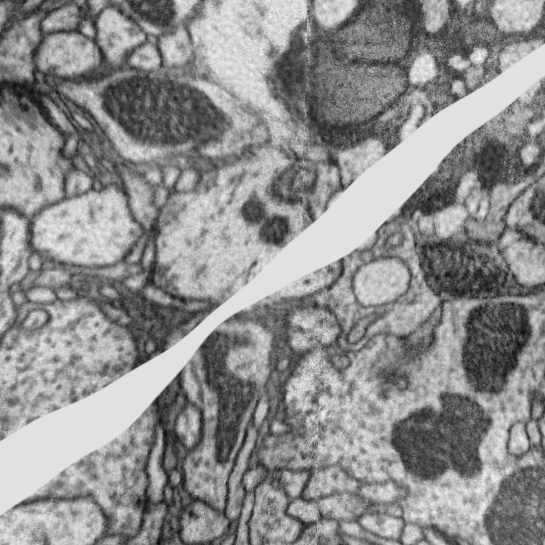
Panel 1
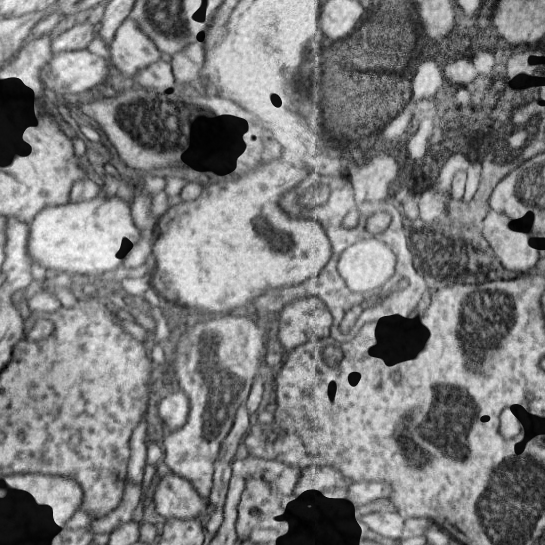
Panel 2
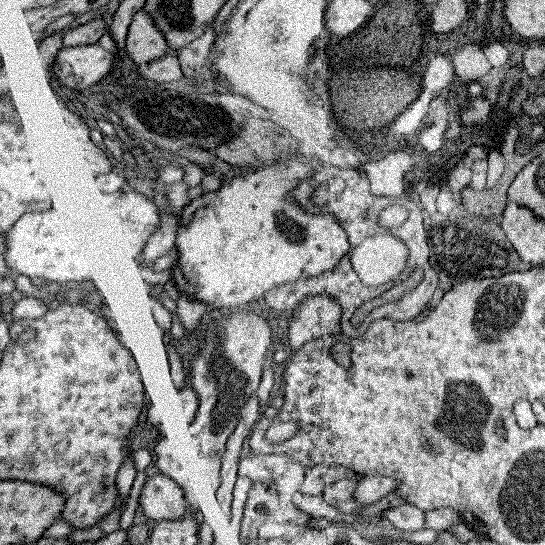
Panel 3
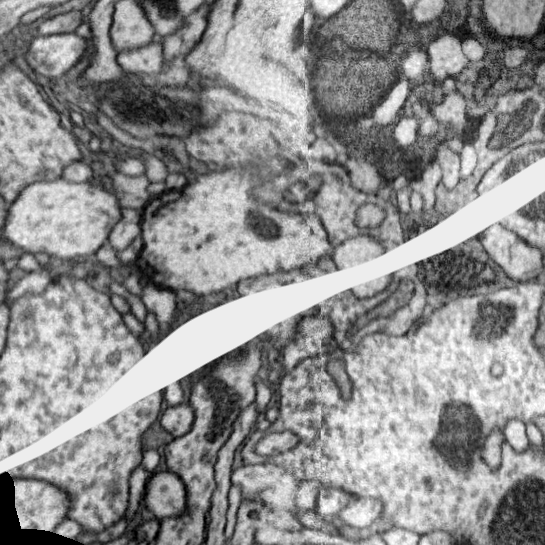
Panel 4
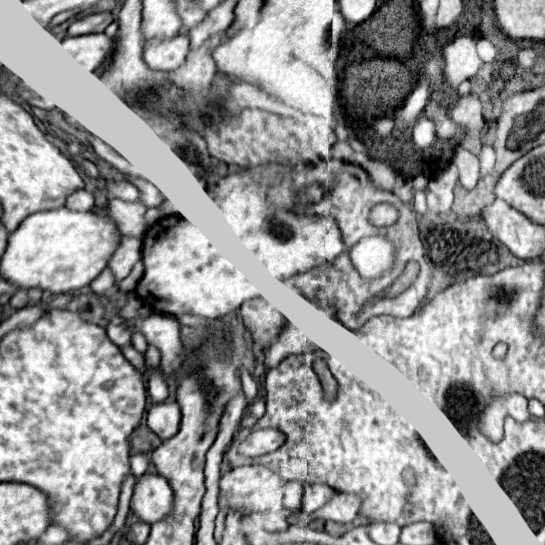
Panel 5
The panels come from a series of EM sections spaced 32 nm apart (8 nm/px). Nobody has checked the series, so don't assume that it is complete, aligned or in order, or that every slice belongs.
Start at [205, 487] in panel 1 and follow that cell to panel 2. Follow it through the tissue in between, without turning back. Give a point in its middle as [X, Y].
[216, 363]

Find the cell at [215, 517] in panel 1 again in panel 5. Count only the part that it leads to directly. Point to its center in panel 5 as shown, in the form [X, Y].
[150, 498]

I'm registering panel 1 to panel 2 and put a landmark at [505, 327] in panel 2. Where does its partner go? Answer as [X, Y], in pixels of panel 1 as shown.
[515, 340]

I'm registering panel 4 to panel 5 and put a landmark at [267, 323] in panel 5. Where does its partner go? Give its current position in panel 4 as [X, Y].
[282, 331]

